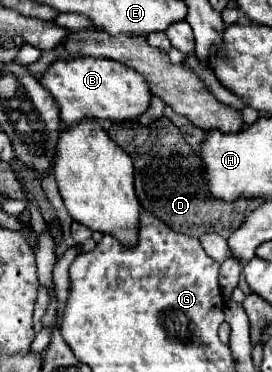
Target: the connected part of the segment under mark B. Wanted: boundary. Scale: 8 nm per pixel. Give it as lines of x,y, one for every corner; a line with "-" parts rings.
77,57
67,61
59,59
41,77
41,85
49,89
49,93
57,101
61,121
65,125
77,125
77,121
85,119
111,123
137,121
149,109
151,103
151,91
147,87
145,77
111,59
93,57

